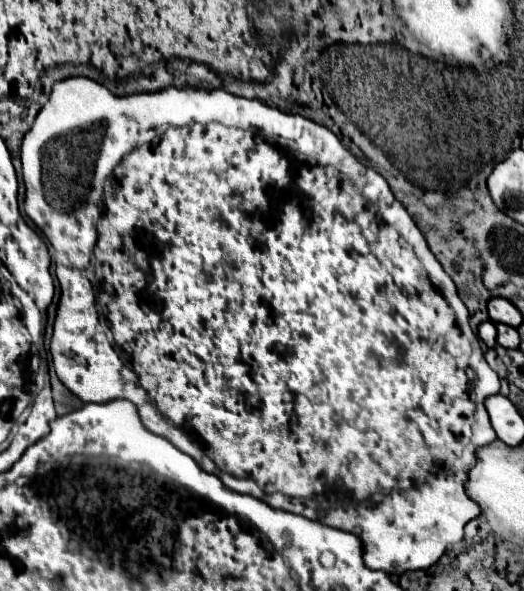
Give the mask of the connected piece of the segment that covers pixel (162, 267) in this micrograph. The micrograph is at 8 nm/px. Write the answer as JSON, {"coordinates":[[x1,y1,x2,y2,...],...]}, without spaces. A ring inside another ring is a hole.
{"coordinates":[[71,77,55,83,49,99,51,105,47,105,47,109,37,115,37,121,41,123,37,127,31,127,23,137,21,163,23,181,27,187,25,213,43,231,49,245,55,249,61,299,53,327,51,355,61,383,83,403,113,401,119,397,119,393,127,393,127,389,131,389,131,377,123,373,123,369,127,369,127,359,121,353,127,353,131,367,141,381,141,387,147,391,147,397,151,397,157,409,177,427,193,433,191,437,197,437,201,441,203,451,211,461,203,461,199,467,207,473,213,473,216,466,219,479,231,491,249,493,263,501,269,501,271,495,267,493,289,495,271,505,359,535,365,549,365,565,375,571,401,575,405,571,429,569,435,565,445,547,459,543,463,539,463,527,481,513,479,505,465,493,467,471,475,463,475,447,471,445,471,413,463,413,463,407,457,409,457,405,483,405,485,397,499,393,499,377,485,363,479,339,469,327,469,313,458,295,455,283,425,243,424,235,421,235,409,217,407,209,395,199,387,181,375,169,365,167,327,127,317,125,307,117,289,115,267,107,255,99,231,95,223,89,205,91,185,85,167,87,155,93,131,93,117,97,87,77],[143,149,149,149,151,155,143,155],[91,267,95,271,95,291,89,279],[99,313,111,331,101,323],[115,345,121,349,121,353,113,349]]}

